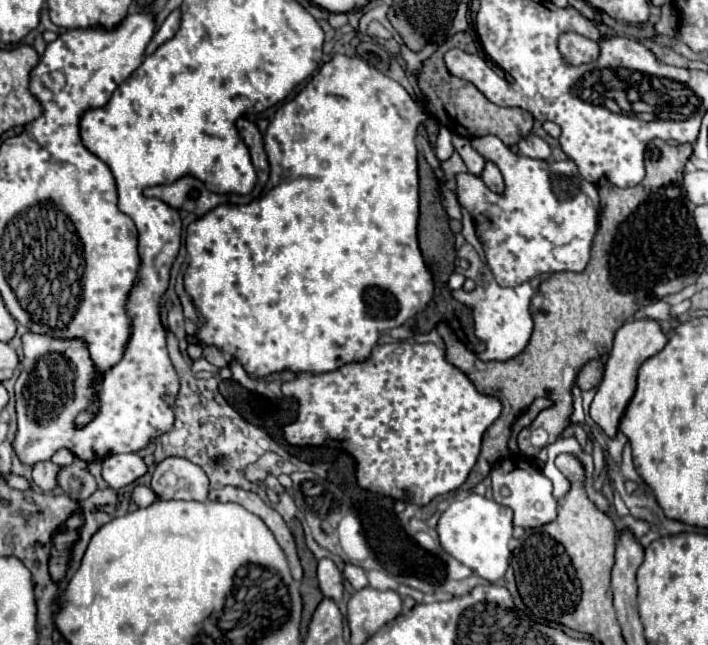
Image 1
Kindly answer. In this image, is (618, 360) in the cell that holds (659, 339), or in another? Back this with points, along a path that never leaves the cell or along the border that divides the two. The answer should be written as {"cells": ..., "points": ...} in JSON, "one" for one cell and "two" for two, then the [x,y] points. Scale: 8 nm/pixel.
{"cells":"one","points":[[642,341]]}

